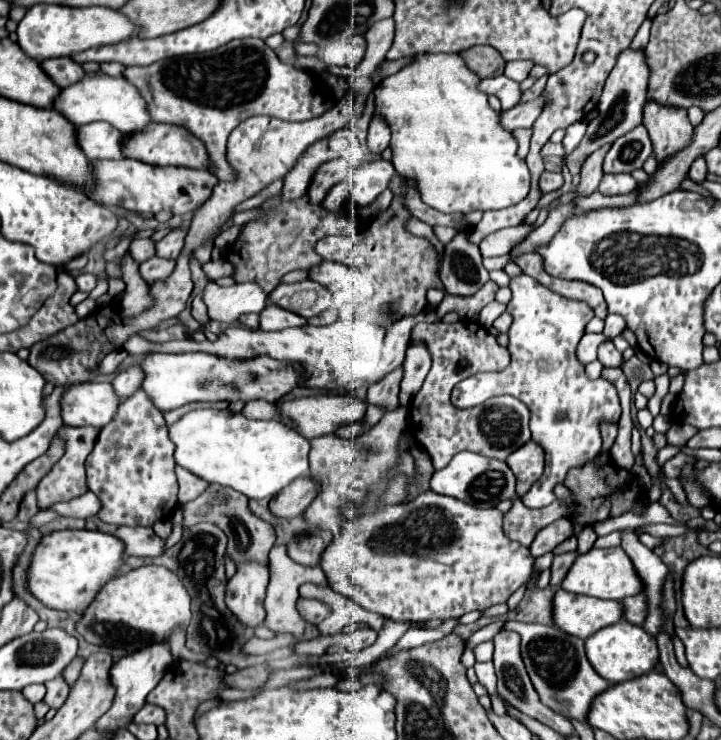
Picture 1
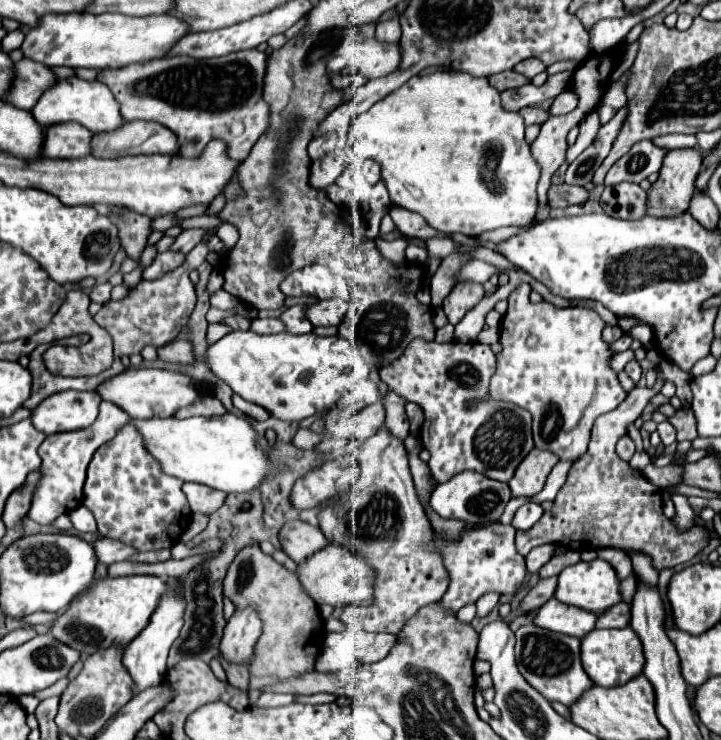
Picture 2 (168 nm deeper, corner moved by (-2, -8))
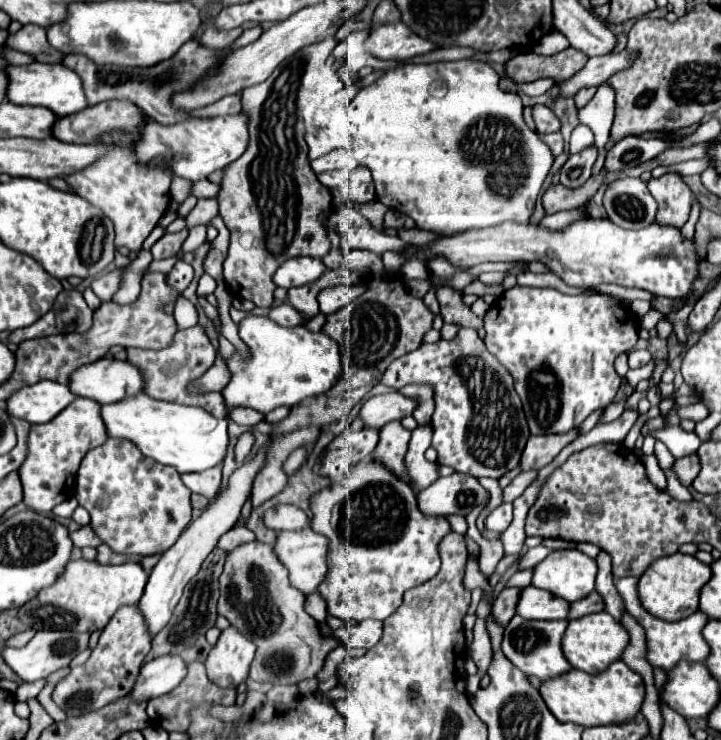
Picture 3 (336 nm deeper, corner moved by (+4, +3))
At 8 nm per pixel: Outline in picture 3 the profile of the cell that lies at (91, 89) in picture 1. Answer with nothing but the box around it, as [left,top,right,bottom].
[8,62,90,116]

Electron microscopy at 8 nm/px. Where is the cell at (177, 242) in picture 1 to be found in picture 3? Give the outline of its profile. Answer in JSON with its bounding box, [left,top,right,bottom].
[186,198,218,230]

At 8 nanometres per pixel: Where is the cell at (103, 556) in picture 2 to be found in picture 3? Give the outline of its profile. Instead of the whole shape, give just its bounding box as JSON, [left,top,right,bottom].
[70,526,104,548]

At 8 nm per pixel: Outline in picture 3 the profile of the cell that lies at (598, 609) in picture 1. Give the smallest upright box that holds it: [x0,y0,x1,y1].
[518,586,570,620]

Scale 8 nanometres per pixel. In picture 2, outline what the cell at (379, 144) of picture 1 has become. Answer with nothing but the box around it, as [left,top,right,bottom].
[364,161,380,185]

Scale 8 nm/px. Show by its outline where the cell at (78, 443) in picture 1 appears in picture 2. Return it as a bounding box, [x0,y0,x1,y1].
[28,401,130,525]

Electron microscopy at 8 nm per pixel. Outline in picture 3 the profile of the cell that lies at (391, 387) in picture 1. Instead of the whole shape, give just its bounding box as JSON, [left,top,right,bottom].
[310,456,450,622]

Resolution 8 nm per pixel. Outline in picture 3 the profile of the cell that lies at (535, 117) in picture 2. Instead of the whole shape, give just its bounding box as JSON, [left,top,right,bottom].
[532,104,560,132]

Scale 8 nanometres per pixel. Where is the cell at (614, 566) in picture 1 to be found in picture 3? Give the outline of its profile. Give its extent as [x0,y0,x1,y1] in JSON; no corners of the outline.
[532,550,596,602]

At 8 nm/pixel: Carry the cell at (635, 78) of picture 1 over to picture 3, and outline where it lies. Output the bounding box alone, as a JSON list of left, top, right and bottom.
[560,144,598,188]

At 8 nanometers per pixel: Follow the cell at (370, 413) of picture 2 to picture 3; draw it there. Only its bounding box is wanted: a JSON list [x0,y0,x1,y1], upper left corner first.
[358,390,416,428]

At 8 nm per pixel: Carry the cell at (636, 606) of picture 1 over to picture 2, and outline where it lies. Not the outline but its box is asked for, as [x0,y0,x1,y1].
[596,603,630,629]

